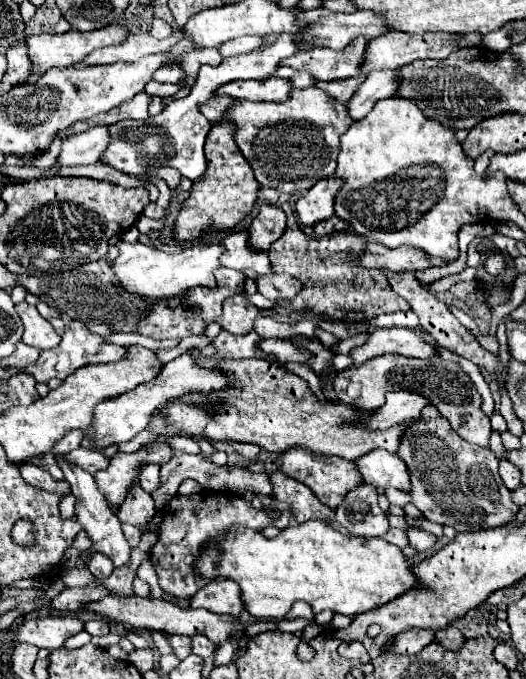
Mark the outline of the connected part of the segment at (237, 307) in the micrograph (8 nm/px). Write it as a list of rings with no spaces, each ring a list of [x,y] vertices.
[[[234,295],[226,301],[226,311],[228,311],[228,331],[230,333],[248,333],[254,327],[256,321],[256,305],[252,305],[248,299],[242,295]]]

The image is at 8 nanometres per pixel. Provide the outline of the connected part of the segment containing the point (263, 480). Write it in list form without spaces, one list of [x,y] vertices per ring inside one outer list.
[[[176,451],[172,455],[172,459],[162,467],[162,473],[160,473],[162,481],[160,481],[160,489],[154,489],[152,491],[152,499],[156,501],[156,509],[164,509],[166,503],[176,495],[176,489],[178,485],[184,481],[184,479],[194,479],[198,481],[204,489],[210,489],[210,491],[228,491],[228,493],[238,493],[242,489],[250,489],[258,495],[272,495],[272,483],[270,483],[270,477],[268,473],[252,473],[246,469],[246,465],[224,465],[224,467],[218,467],[210,461],[206,461],[202,455],[188,455],[184,451]]]

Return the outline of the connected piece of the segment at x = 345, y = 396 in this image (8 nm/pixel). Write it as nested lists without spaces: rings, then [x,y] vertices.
[[[382,355],[374,357],[360,367],[348,367],[340,373],[336,373],[334,379],[334,391],[342,403],[348,403],[362,411],[374,411],[384,405],[384,395],[388,391],[414,391],[422,397],[430,399],[430,403],[436,405],[436,409],[450,421],[452,429],[466,439],[468,443],[486,447],[490,441],[490,419],[480,409],[482,399],[470,381],[470,377],[462,371],[462,367],[456,361],[444,361],[442,357],[432,359],[412,359],[402,355]]]

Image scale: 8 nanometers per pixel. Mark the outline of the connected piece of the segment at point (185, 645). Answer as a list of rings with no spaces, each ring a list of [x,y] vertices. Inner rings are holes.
[[[172,635],[170,637],[170,645],[174,649],[174,655],[178,659],[184,659],[192,653],[192,647],[190,647],[190,637],[184,637],[184,635]]]

